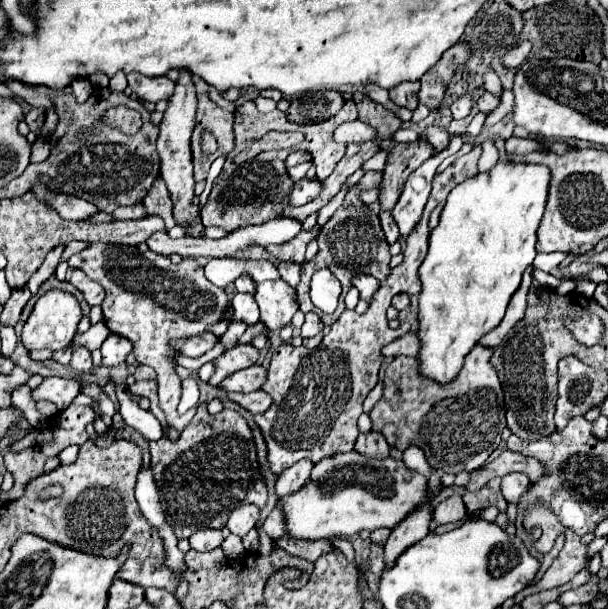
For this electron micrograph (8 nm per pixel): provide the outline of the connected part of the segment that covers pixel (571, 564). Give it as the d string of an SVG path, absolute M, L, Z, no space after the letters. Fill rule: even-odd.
M565 530L565 546L561 548L559 556L553 560L553 564L547 568L543 578L535 584L539 588L555 588L563 586L567 580L575 576L575 570L581 570L585 564L585 546L581 544L581 538Z

